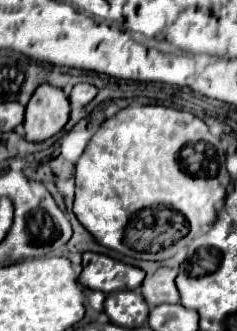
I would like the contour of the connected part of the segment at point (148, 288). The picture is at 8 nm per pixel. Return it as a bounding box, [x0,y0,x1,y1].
[141,268,179,308]

